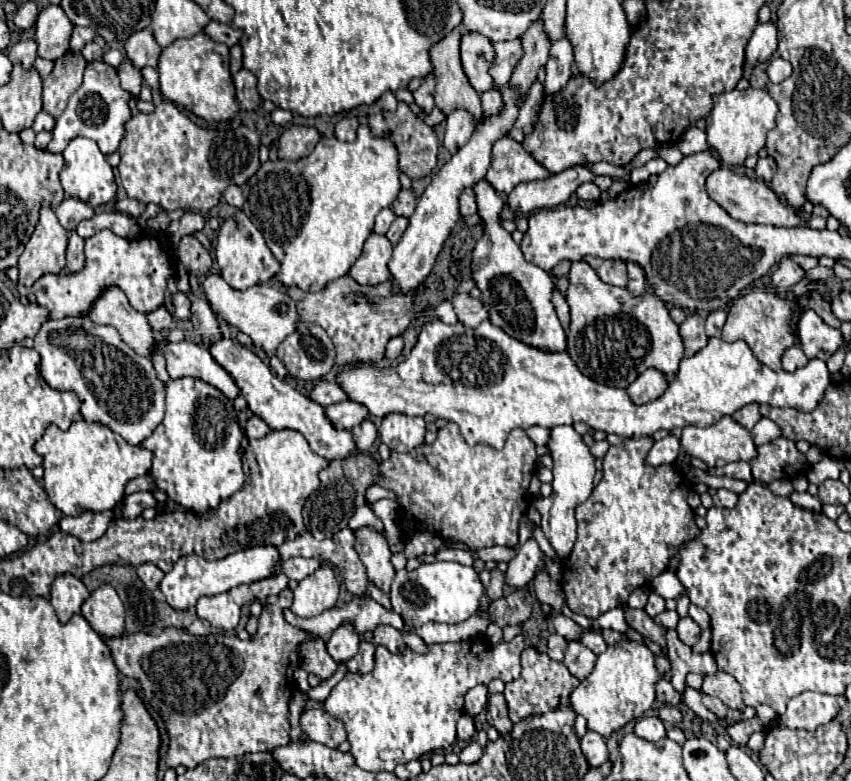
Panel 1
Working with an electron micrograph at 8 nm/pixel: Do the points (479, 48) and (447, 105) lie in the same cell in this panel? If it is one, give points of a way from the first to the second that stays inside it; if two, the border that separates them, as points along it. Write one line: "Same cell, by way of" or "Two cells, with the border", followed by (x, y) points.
Two cells, with the border (462, 30), (462, 40), (460, 44), (460, 58), (462, 68), (466, 73), (466, 76), (468, 77), (471, 87), (480, 95)

